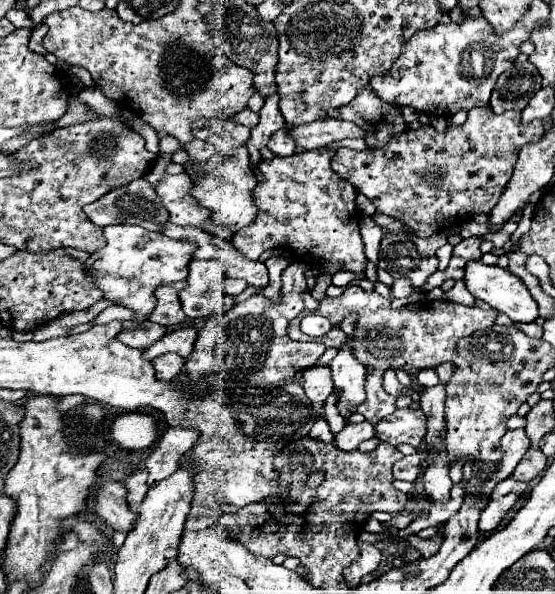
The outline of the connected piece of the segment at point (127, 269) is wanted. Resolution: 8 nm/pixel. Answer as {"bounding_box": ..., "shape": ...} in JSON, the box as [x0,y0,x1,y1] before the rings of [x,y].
{"bounding_box":[86,224,196,324],"shape":[[[132,224],[104,226],[104,238],[106,246],[90,254],[86,270],[94,274],[98,286],[104,290],[104,298],[136,310],[136,324],[140,324],[156,306],[154,290],[188,276],[188,264],[192,262],[196,246],[194,242],[172,240],[162,232],[150,232]]]}

